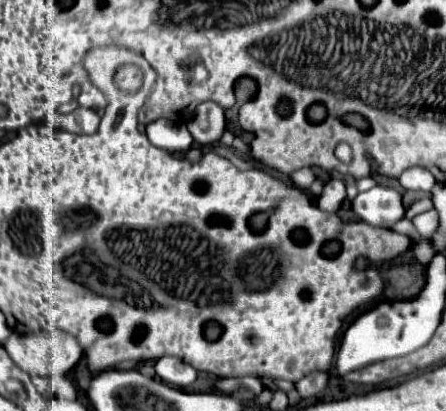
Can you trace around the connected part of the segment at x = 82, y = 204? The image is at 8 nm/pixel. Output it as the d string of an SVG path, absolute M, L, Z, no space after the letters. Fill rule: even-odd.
M118 45L92 47L84 57L84 69L92 85L108 99L108 107L94 135L74 135L48 127L48 135L68 135L68 155L72 155L80 179L84 179L76 187L76 195L68 199L68 207L60 211L62 225L74 225L74 233L80 227L84 229L84 243L76 243L76 247L82 247L82 251L76 251L76 267L64 267L64 283L68 287L66 291L64 287L62 291L56 287L52 317L40 319L40 325L44 329L64 329L74 335L92 373L104 371L120 361L156 361L164 355L174 355L194 369L218 377L260 375L296 383L314 369L328 371L334 355L334 339L344 317L360 305L372 303L384 289L376 265L404 253L410 247L410 239L362 221L344 223L338 215L320 211L290 181L278 181L262 169L238 171L218 153L204 155L200 163L188 163L164 149L156 149L138 131L136 119L138 109L156 83L156 71L142 55ZM122 63L134 63L144 71L144 85L138 93L122 93L116 89L112 77ZM264 211L272 211L272 215L264 229L254 231L250 219ZM296 229L308 231L308 247L294 243L292 231ZM248 255L250 283L240 273L242 259ZM358 255L368 257L372 267L356 271L354 261ZM212 327L218 329L216 339L210 335ZM138 329L144 329L140 341L136 339Z

